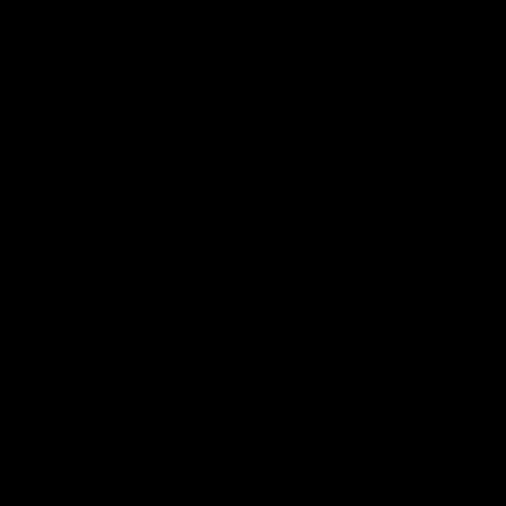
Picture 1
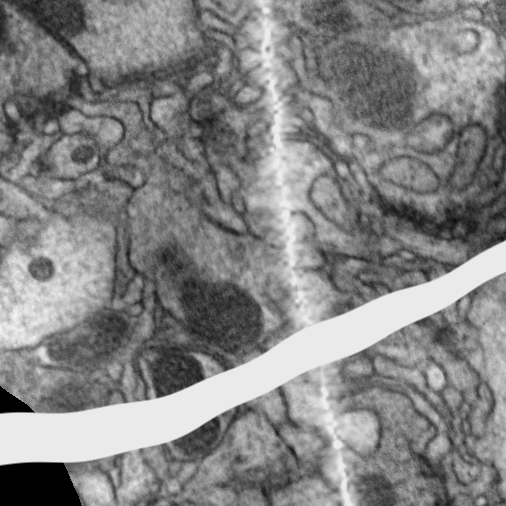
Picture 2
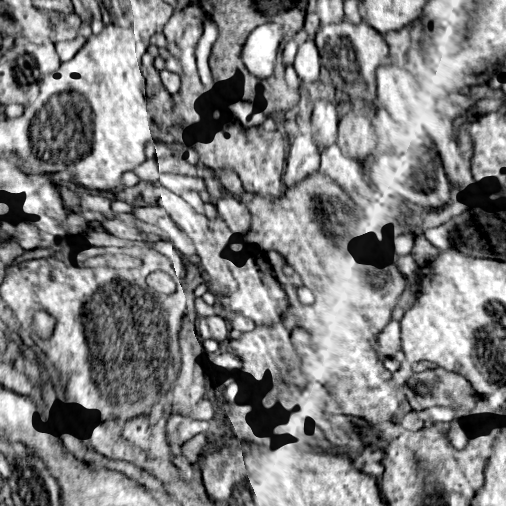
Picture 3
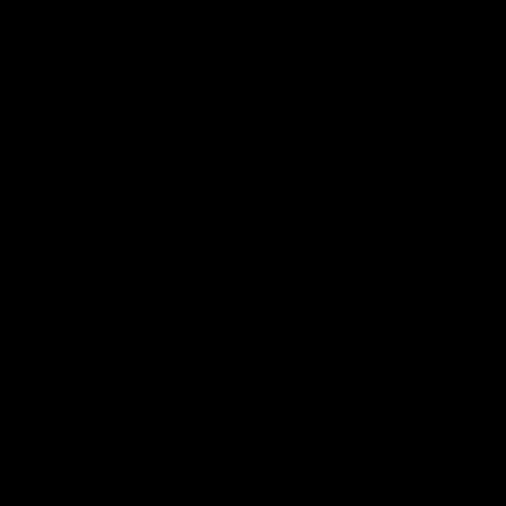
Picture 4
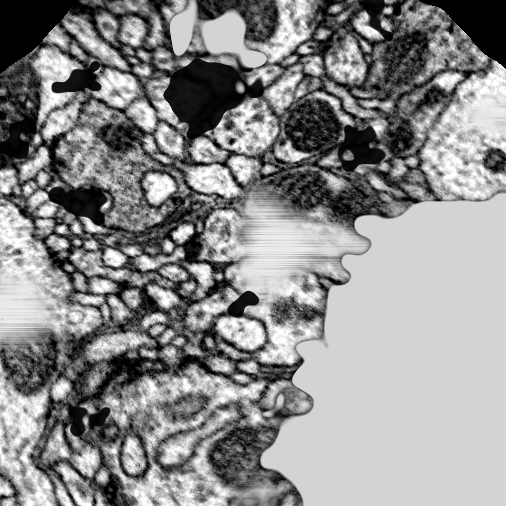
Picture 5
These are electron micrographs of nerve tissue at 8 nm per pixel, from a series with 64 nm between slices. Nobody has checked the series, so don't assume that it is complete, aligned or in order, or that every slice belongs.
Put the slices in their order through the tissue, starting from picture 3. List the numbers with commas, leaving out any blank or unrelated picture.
3, 2, 5

